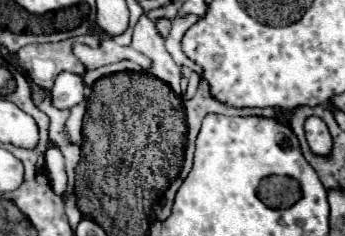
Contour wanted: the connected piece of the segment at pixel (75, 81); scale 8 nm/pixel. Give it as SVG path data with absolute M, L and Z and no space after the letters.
M60 73L50 89L52 105L56 109L72 109L84 101L84 81L76 73Z

